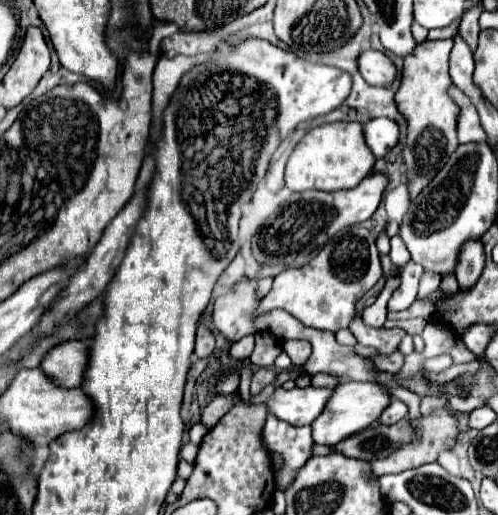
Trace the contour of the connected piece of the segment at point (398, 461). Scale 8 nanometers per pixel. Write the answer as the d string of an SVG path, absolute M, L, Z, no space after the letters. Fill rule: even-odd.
M447 408L435 410L429 416L419 416L415 420L411 420L411 428L413 428L413 438L405 444L401 444L393 454L389 454L389 458L385 460L371 460L373 472L377 476L385 476L385 474L399 474L403 470L411 470L429 462L437 462L441 450L451 448L451 444L455 444L457 436L459 436L459 424L455 414L451 414Z

